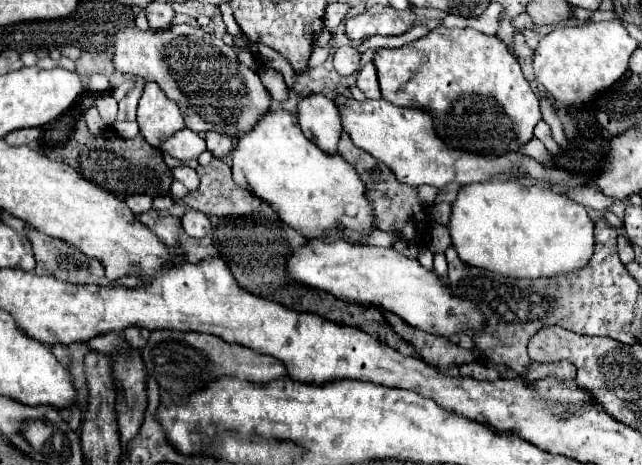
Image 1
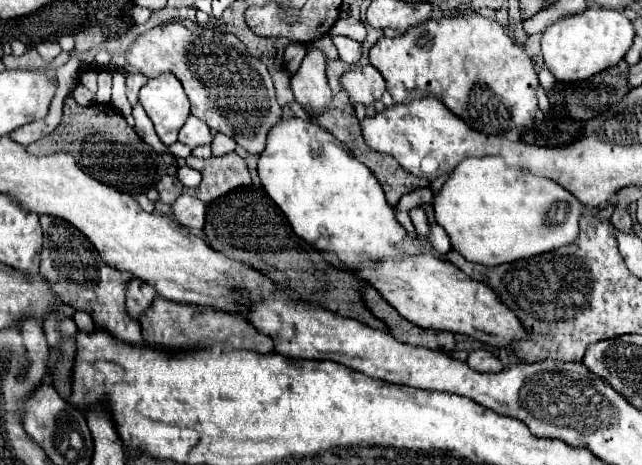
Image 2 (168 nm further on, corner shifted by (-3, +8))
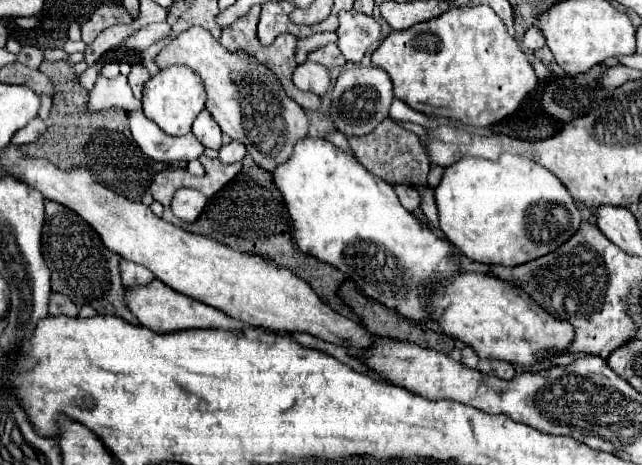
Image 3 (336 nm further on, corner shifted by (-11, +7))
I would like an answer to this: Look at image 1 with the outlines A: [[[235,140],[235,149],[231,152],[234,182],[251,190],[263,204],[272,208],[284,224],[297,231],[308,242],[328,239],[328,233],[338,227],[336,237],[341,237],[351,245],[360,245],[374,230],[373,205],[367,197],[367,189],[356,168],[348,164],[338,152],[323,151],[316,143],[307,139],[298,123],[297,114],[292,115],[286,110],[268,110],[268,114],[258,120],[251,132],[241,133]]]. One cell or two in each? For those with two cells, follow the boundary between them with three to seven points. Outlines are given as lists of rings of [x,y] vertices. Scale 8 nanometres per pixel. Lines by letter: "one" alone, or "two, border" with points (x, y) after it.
A: one

